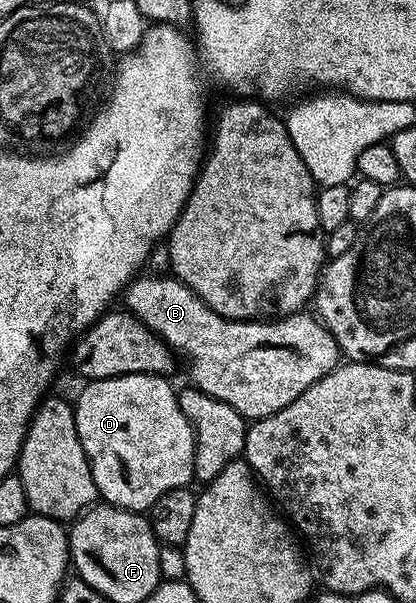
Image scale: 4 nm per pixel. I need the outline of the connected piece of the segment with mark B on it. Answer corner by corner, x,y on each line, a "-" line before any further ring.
136,276
125,289
126,308
131,316
145,323
182,360
187,360
194,388
229,403
245,419
259,421
289,407
297,395
340,364
339,345
323,322
310,312
290,313
278,319
230,321
209,308
178,277
143,276

